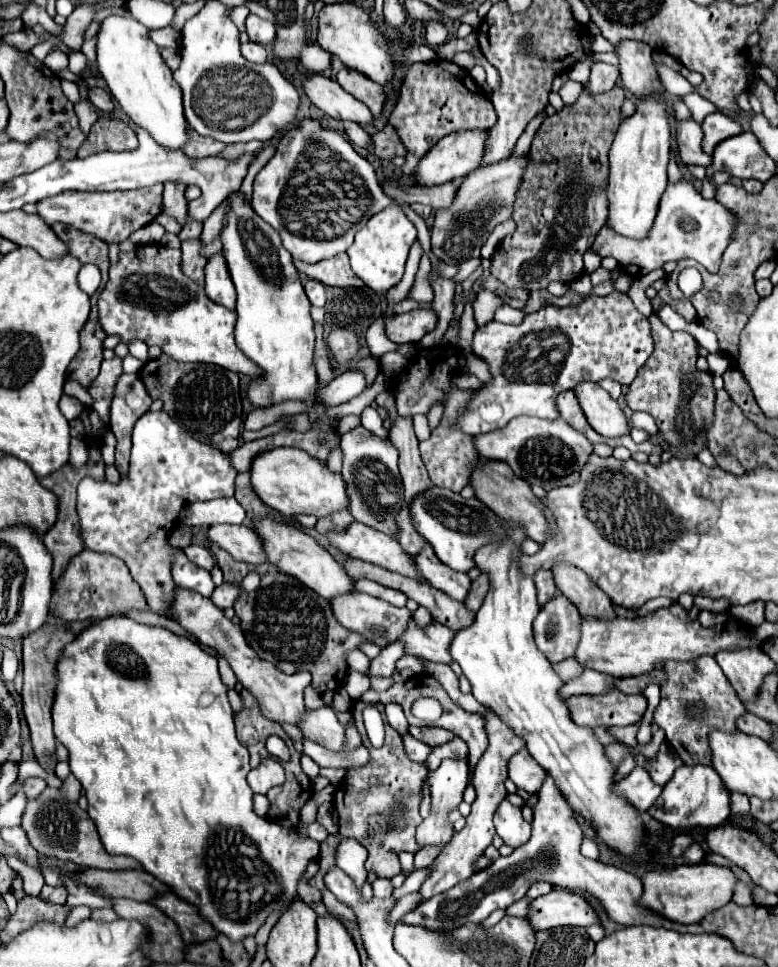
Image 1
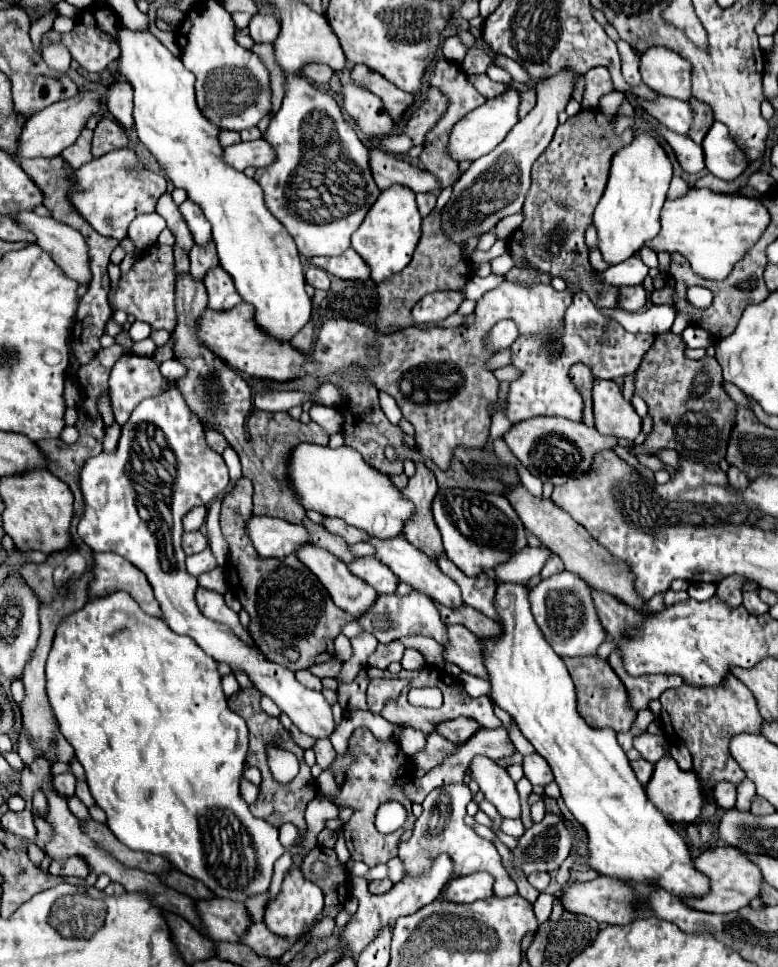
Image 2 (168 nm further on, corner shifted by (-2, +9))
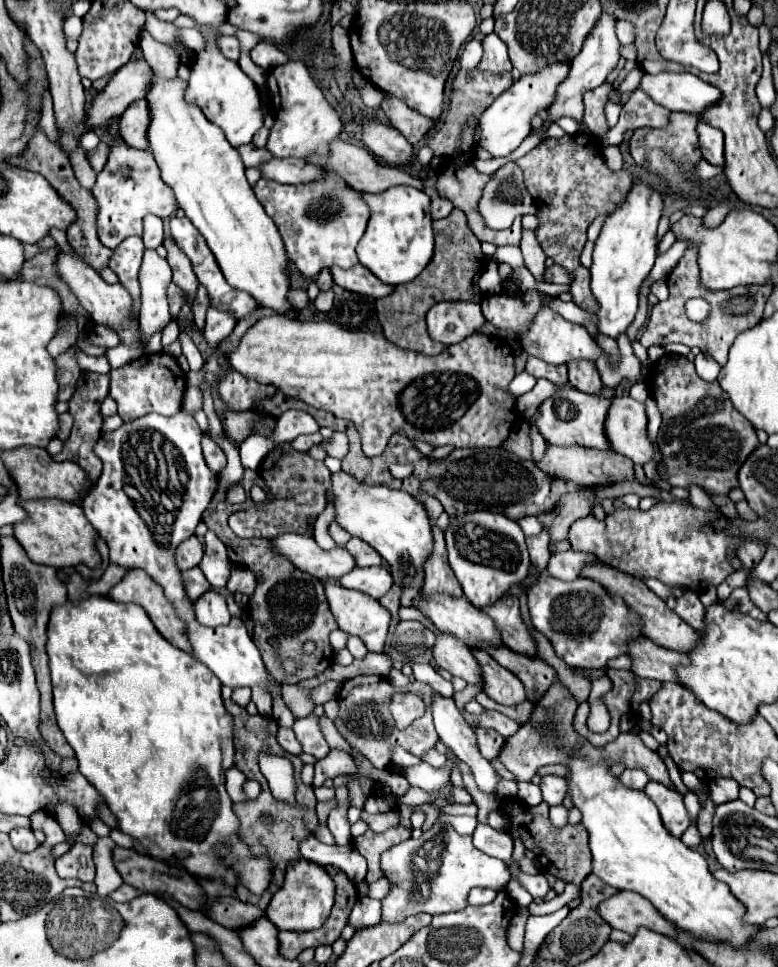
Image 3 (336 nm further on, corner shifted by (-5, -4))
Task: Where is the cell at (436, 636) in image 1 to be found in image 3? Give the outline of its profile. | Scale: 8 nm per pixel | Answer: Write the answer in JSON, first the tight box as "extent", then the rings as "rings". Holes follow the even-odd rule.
{"extent":[474,650,526,706],"rings":[[[474,650],[476,660],[480,662],[482,668],[482,678],[484,678],[484,692],[504,704],[504,706],[516,706],[526,700],[526,690],[520,678],[516,678],[510,670],[500,666],[490,654],[484,650]]]}

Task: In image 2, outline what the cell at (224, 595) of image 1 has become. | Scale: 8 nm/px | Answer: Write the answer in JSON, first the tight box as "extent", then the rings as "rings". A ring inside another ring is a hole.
{"extent":[197,567,227,595],"rings":[[[215,567],[215,569],[209,571],[209,573],[203,573],[197,581],[199,581],[201,587],[225,595],[225,585],[227,585],[227,583],[225,583],[225,571],[223,571],[221,567]]]}

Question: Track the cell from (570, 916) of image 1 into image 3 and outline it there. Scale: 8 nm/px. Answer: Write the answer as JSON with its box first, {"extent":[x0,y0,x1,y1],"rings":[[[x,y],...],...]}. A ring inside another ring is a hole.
{"extent":[600,892,676,938],"rings":[[[618,892],[616,896],[600,904],[600,916],[616,930],[636,934],[638,928],[660,932],[668,938],[676,938],[676,928],[660,916],[660,912],[636,892]]]}

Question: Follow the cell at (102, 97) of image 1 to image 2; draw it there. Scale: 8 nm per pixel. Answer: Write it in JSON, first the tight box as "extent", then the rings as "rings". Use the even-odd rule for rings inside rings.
{"extent":[105,83,133,127],"rings":[[[111,83],[105,93],[105,105],[109,113],[123,125],[133,127],[133,89],[127,83]]]}

